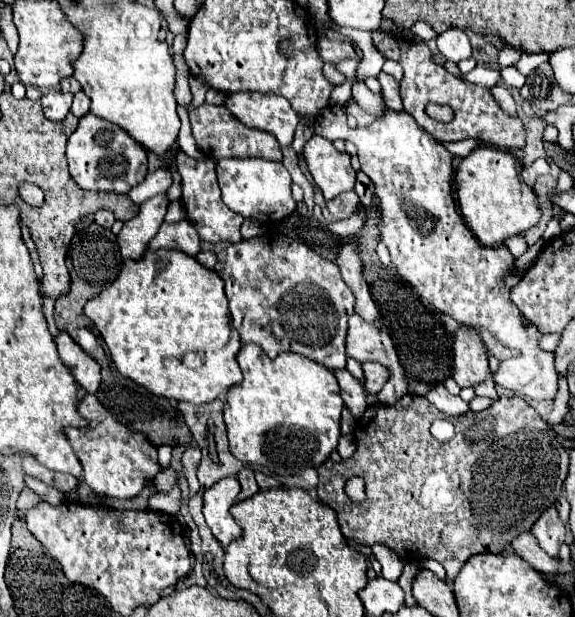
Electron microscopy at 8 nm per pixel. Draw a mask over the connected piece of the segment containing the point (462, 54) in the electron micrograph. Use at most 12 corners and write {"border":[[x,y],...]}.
{"border":[[461,29],[437,37],[441,55],[453,63],[471,57]]}

